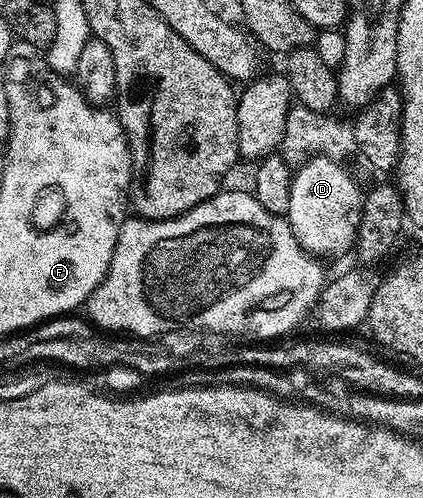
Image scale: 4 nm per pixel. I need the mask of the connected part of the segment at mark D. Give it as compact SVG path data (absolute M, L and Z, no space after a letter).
M316 153L292 176L288 224L302 249L310 255L340 255L353 250L358 233L360 214L363 211L365 192L347 171L345 164L327 153Z

